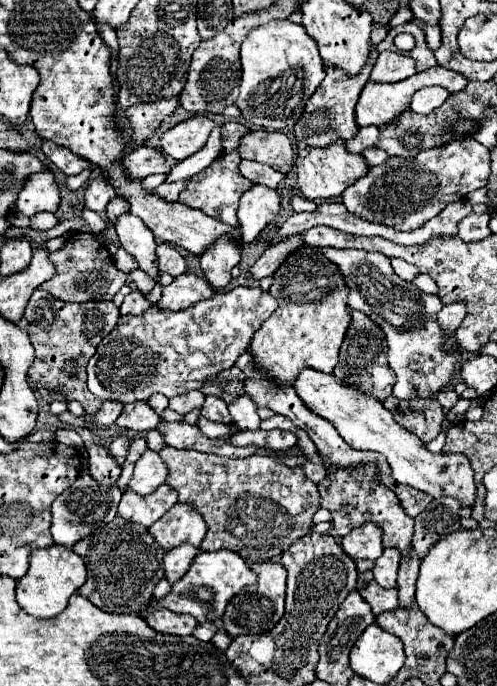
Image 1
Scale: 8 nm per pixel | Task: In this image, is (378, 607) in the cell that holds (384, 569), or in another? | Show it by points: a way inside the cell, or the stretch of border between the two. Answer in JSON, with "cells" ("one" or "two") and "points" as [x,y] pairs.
{"cells":"two","points":[[372,570],[375,581],[377,581],[377,583],[381,585],[381,587],[396,588]]}

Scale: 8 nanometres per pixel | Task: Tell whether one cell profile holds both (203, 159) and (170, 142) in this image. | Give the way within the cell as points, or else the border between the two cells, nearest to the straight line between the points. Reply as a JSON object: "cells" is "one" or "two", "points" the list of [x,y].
{"cells":"two","points":[[176,162],[187,159],[193,153],[198,153],[199,149],[202,149],[207,144],[209,135],[216,125]]}

